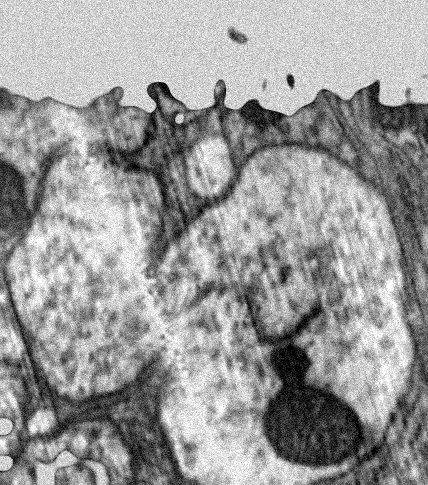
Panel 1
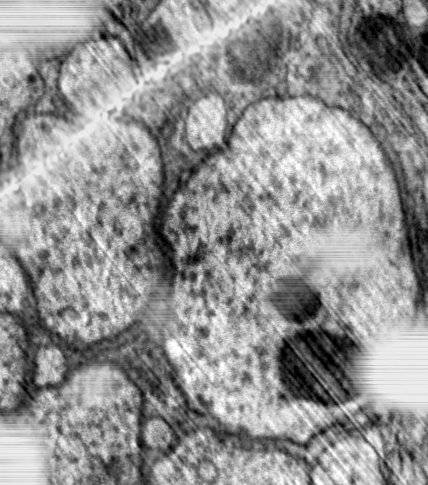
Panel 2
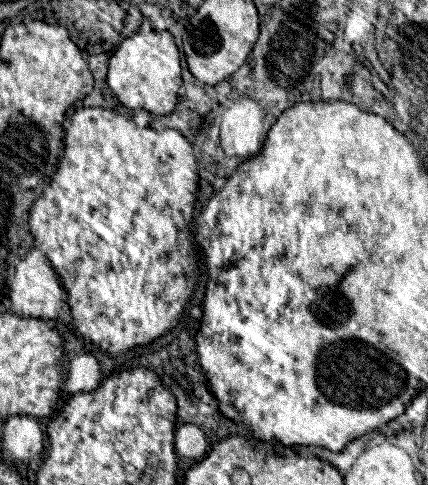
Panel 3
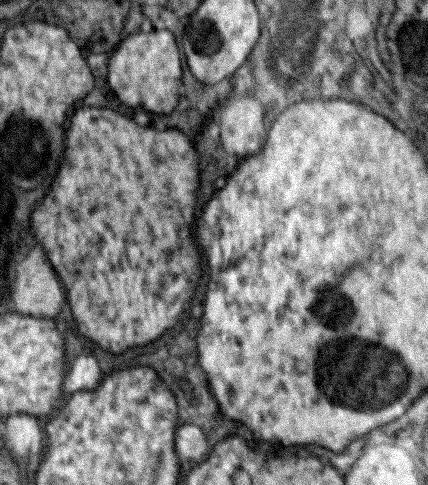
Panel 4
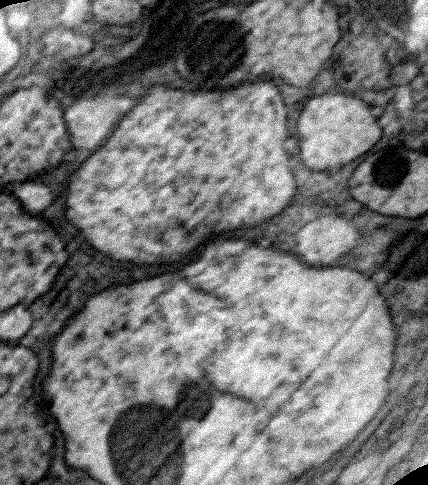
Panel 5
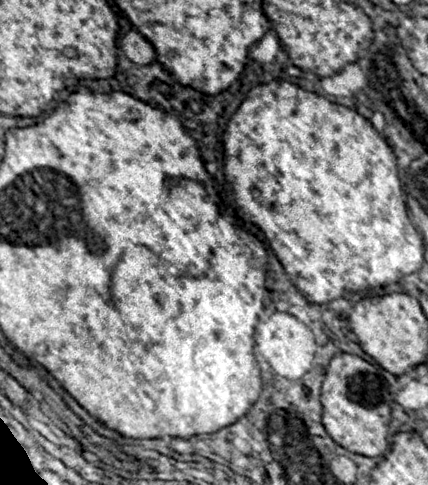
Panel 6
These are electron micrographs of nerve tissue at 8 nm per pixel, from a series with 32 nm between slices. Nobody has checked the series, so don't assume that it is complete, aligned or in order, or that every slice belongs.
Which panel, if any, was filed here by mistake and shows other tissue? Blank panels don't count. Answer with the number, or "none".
none

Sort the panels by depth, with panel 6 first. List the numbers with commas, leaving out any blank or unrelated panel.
6, 1, 5, 4, 3, 2

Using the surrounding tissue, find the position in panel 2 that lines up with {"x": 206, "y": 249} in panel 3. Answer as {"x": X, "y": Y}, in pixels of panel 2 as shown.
{"x": 172, "y": 242}

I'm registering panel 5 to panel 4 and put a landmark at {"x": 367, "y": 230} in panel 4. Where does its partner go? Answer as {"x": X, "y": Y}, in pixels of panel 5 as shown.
{"x": 280, "y": 396}

